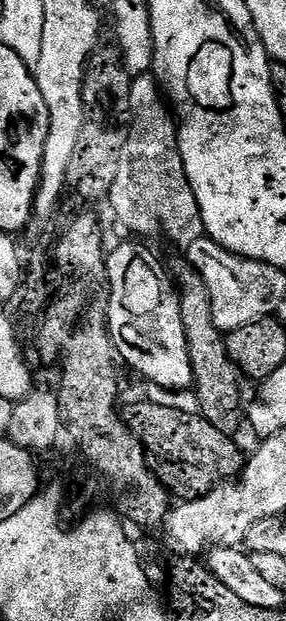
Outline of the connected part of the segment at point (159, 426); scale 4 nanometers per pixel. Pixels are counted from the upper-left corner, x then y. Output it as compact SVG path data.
M146 398L140 402L141 404L130 410L129 416L127 412L127 423L143 446L150 470L154 472L158 482L168 490L170 497L181 502L198 500L206 496L211 489L240 477L244 472L246 453L241 453L240 446L233 441L234 437L230 433L219 430L202 415L187 414L179 409L155 405Z

